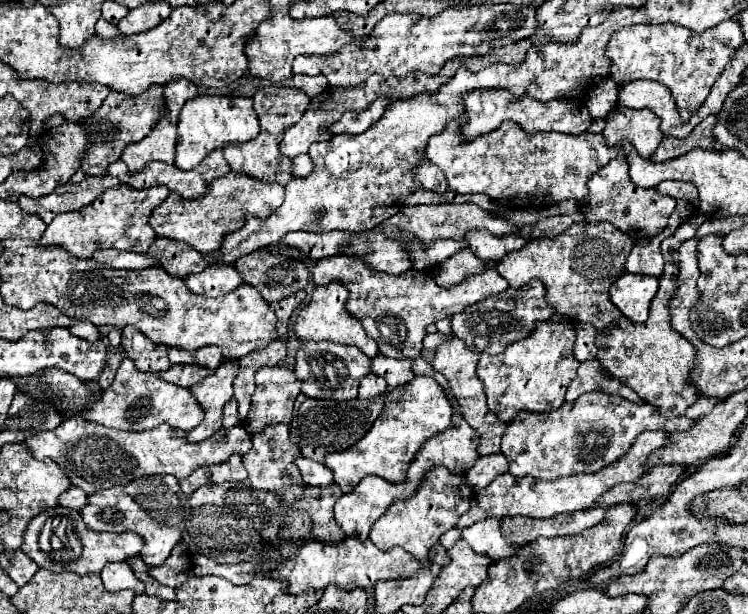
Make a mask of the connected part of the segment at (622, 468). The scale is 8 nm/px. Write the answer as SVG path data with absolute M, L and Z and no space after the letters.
M644 431L642 435L638 435L638 439L634 441L634 447L630 447L630 451L622 459L610 463L610 467L604 467L602 471L598 471L594 475L570 475L570 477L562 477L562 479L554 479L554 481L540 481L540 479L532 479L532 477L512 477L510 473L498 475L484 491L476 493L476 499L472 501L470 509L458 519L458 527L460 529L472 527L476 521L482 521L486 517L526 515L526 517L534 517L534 519L548 519L548 517L554 517L560 513L588 509L598 501L600 495L610 491L614 485L638 481L648 471L646 461L650 457L650 453L660 447L668 447L668 445L670 445L670 439L664 431Z

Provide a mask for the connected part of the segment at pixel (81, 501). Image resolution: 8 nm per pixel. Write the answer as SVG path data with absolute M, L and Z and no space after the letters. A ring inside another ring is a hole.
M72 487L70 491L66 491L66 495L62 495L62 499L60 499L62 507L76 509L76 511L86 507L86 503L88 503L88 495L82 489L78 489L78 487Z

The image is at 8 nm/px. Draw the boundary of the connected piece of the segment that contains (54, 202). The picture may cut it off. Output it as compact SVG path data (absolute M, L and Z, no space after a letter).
M104 175L98 179L84 179L82 183L66 183L62 187L56 187L52 193L32 199L26 195L20 195L18 205L26 213L38 215L44 223L50 223L60 213L78 211L86 205L90 205L94 199L98 199L106 189L118 187L120 179L112 175Z

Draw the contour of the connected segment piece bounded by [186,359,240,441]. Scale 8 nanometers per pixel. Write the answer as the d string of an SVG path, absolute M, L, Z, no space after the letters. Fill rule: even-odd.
M224 359L212 375L202 379L202 383L190 387L190 391L206 411L204 421L196 429L186 433L192 441L208 439L222 427L222 409L234 395L232 383L238 375L238 369L240 369L238 359Z

